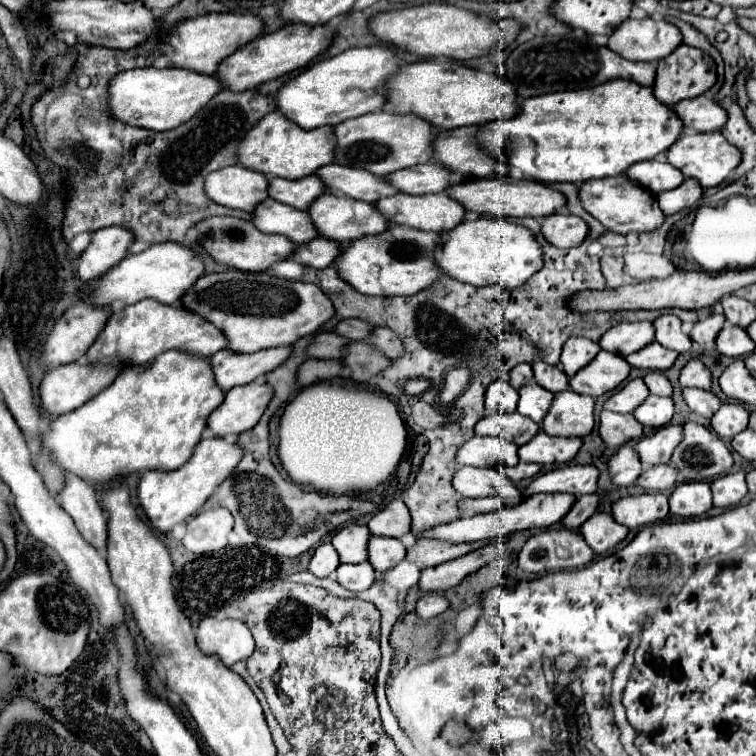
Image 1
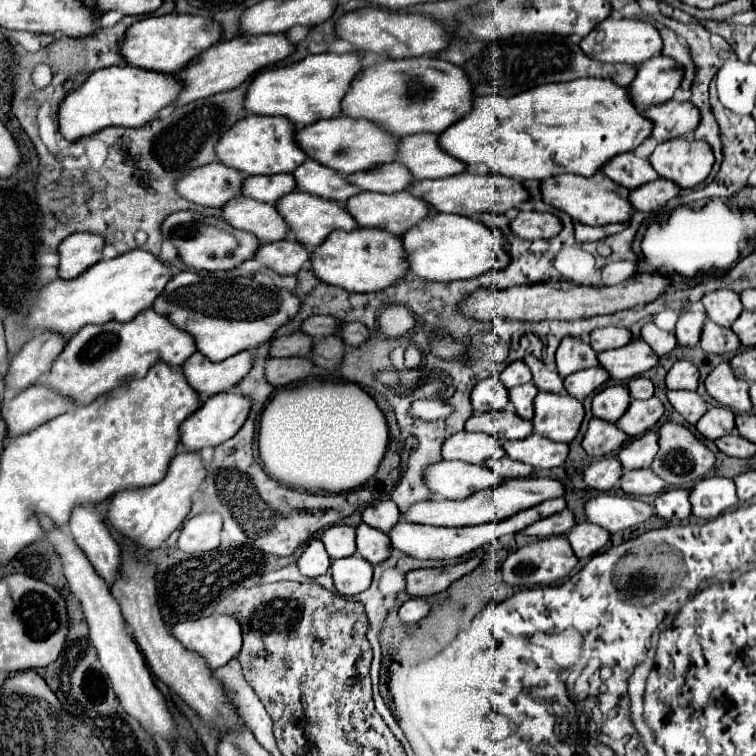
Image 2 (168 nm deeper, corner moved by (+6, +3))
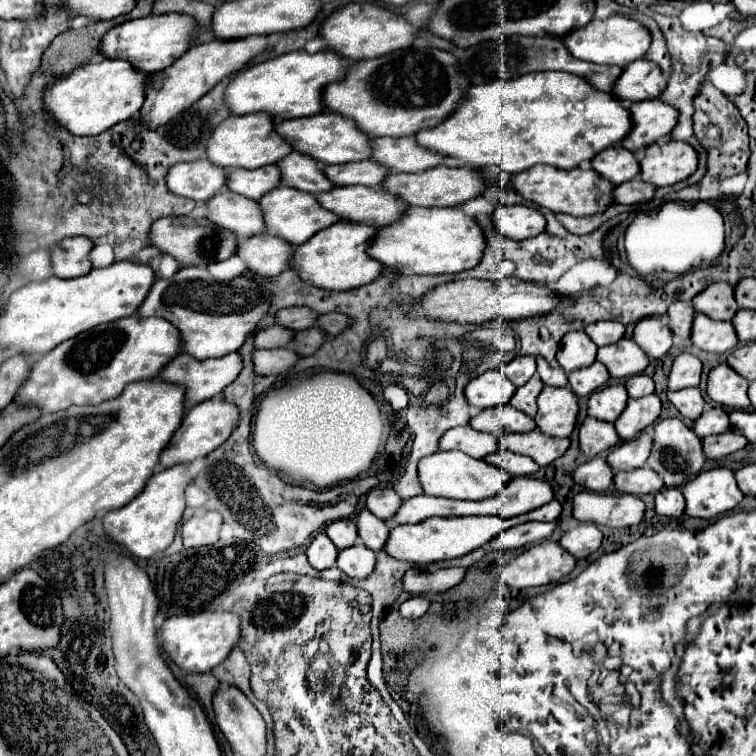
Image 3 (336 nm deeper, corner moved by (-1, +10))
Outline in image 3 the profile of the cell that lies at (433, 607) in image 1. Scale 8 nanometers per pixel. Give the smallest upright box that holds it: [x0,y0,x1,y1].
[399,596,429,620]

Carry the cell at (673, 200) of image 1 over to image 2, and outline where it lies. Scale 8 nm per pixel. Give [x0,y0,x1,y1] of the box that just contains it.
[630,179,680,213]

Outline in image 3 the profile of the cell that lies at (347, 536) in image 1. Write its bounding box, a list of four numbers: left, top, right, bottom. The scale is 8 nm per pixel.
[327,518,359,550]

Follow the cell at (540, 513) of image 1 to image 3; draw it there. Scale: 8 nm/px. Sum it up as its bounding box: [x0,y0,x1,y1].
[383,500,561,564]

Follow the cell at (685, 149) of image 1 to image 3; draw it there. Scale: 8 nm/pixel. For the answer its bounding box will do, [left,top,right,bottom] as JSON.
[641,140,697,186]

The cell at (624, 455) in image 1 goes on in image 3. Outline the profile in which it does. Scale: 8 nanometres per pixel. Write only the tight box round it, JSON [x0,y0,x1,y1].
[573,458,613,492]

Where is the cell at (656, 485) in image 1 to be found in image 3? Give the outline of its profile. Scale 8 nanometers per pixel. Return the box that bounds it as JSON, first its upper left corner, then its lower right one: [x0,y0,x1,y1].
[613,466,663,494]

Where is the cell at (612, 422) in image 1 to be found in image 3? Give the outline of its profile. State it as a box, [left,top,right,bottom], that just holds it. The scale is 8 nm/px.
[579,418,619,458]

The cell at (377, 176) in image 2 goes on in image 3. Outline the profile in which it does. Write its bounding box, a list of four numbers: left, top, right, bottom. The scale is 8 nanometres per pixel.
[323,160,387,188]

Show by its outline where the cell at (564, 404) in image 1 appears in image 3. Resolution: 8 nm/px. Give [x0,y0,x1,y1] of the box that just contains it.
[535,386,577,438]

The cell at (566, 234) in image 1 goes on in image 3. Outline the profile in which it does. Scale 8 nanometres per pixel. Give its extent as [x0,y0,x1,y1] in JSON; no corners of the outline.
[493,206,545,240]

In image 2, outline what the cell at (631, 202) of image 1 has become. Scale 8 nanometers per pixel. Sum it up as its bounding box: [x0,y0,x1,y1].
[542,171,634,225]

